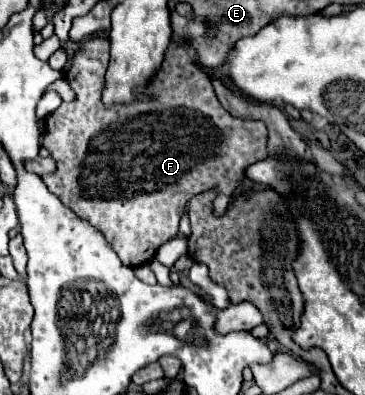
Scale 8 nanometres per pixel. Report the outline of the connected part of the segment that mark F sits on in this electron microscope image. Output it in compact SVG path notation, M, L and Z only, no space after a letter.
M94 37L78 47L68 69L64 69L64 79L76 93L76 99L72 103L62 103L46 119L42 145L52 153L58 167L54 173L42 175L42 181L66 207L106 235L106 241L114 245L122 263L140 267L154 259L162 243L176 237L178 221L194 195L216 189L212 211L216 215L226 211L236 187L244 179L246 167L268 157L268 133L262 121L236 119L220 107L206 69L190 55L188 41L170 43L162 65L150 83L142 87L148 97L136 97L128 105L106 107L102 103L108 59L110 41L106 37Z

